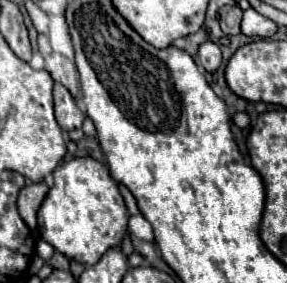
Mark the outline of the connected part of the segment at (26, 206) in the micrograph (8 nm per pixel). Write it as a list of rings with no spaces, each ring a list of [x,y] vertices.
[[[29,181],[19,191],[19,201],[17,201],[19,215],[27,223],[29,229],[37,229],[37,209],[39,209],[43,197],[47,195],[47,191],[49,191],[49,187],[45,181],[39,181],[39,183]]]

